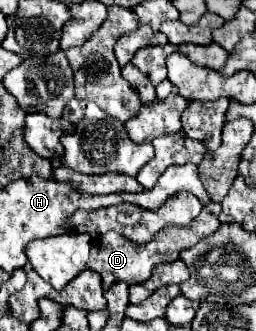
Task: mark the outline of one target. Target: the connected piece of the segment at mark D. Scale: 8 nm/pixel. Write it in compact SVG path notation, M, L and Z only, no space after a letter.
M210 203L202 209L202 213L192 221L192 225L188 227L178 227L178 225L168 225L164 229L160 229L154 239L150 243L132 243L128 241L126 237L110 231L106 233L104 237L96 239L92 243L92 251L90 251L90 261L88 261L88 269L96 271L102 275L102 289L106 291L110 285L114 285L116 281L124 281L128 285L138 285L138 283L144 283L152 269L160 263L172 263L180 257L180 251L196 245L202 237L208 237L212 235L218 227L220 227L220 221L218 221L218 213L220 213L220 203Z

